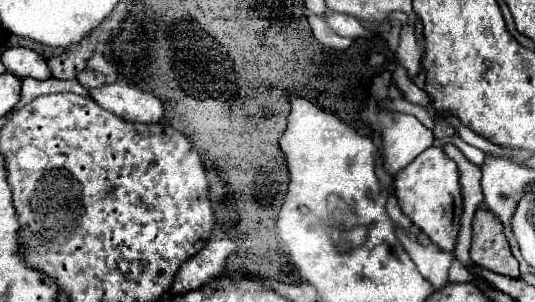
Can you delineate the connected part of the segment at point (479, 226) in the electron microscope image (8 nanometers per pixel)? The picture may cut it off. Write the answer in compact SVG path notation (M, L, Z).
M478 208L472 220L472 246L470 258L478 266L518 278L518 260L510 252L510 244L504 236L502 222L486 208Z

